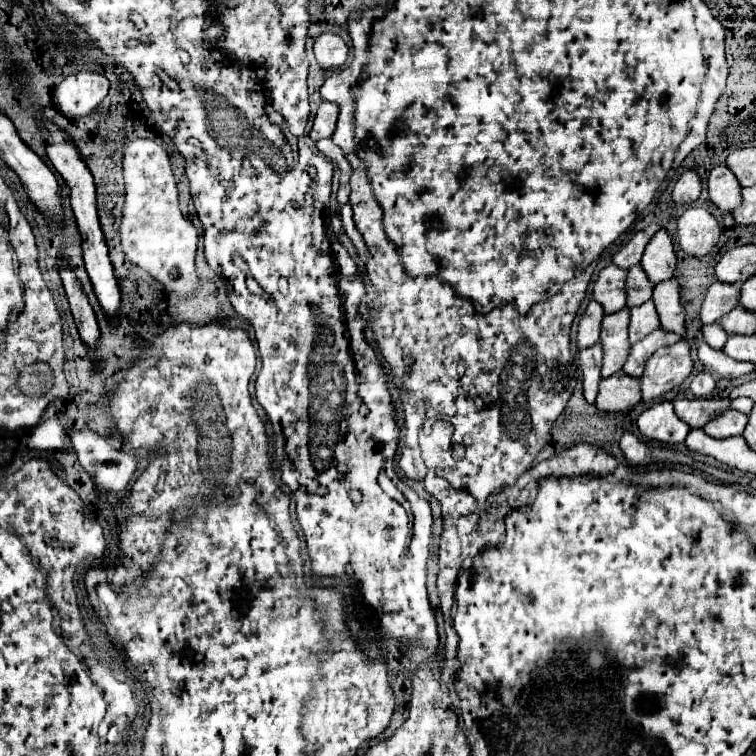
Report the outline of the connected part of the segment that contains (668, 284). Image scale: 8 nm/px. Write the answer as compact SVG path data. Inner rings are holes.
M675 279L665 281L663 285L655 285L653 303L659 313L661 329L677 335L685 335L685 313L679 299L679 285Z

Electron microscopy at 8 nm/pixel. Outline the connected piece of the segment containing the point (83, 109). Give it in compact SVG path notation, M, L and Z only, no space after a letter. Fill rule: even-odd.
M79 71L65 77L65 81L57 87L55 97L65 115L89 115L107 97L107 91L107 77L93 71Z

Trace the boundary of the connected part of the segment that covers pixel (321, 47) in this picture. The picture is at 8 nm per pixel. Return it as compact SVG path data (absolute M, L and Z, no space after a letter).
M323 33L323 35L319 35L315 39L313 51L315 51L315 59L319 61L319 65L323 69L341 67L347 61L347 55L349 55L349 47L335 33Z

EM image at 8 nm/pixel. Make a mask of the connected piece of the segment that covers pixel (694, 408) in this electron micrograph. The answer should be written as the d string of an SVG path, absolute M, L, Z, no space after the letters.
M675 399L673 401L675 415L685 421L691 429L701 429L705 423L713 421L717 415L725 413L727 409L739 411L749 415L753 409L751 399Z

